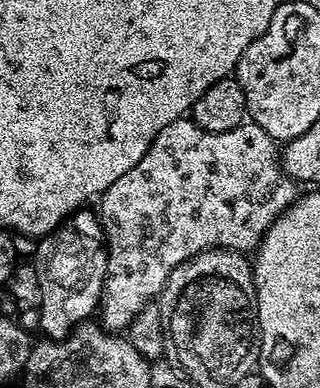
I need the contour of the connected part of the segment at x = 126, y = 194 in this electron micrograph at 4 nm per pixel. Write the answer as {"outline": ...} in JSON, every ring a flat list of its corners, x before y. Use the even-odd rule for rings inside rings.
{"outline":[[183,117,174,124,162,128,162,132,158,132,158,136,150,144,146,156,142,156,142,160,138,160,138,164,134,164,134,168,130,168,130,172,126,172,126,176,114,180,114,184,110,184,110,188,106,188,106,192,98,199,98,217,100,225,104,227,104,237,108,244,108,275,104,281,104,293,100,295,98,307,98,318,104,329,109,332,127,331,131,321,138,316,142,308,163,292,170,272,174,272,174,268,178,264,190,260,195,254,217,248,241,252,255,251,256,247,260,245,260,241,264,239,266,231,274,224,276,217,283,214,296,201,297,197,297,183,284,170,282,154,278,149,276,139,269,136,258,123,246,120,241,126,230,132,206,132,202,128,198,128,195,122]]}

